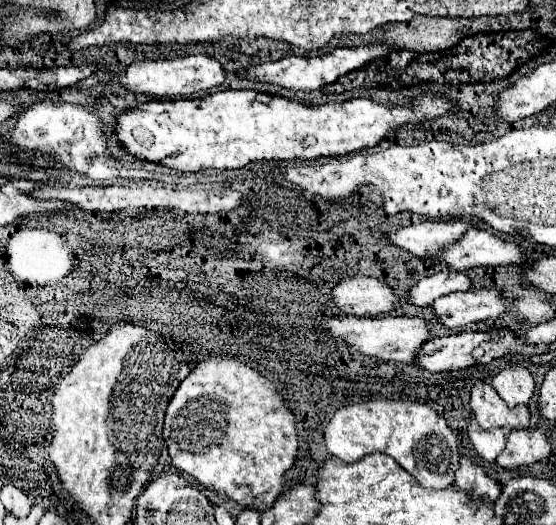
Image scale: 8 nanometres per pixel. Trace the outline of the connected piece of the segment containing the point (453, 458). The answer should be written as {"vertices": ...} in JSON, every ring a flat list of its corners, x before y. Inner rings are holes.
{"vertices":[[371,399,339,409,325,427,327,451,343,461,359,461,373,451,391,455,423,487,445,489,459,467,459,441,447,421,425,403]]}

